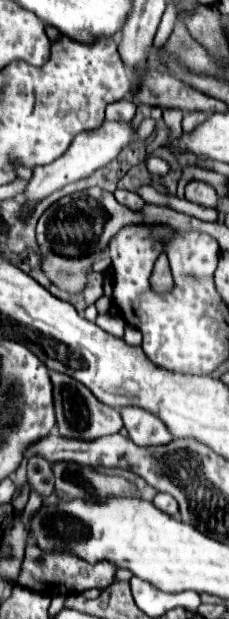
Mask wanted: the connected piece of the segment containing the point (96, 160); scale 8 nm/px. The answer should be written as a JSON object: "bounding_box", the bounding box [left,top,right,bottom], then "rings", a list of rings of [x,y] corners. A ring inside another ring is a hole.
{"bounding_box":[26,122,134,210],"rings":[[[104,122],[96,130],[80,132],[72,140],[72,144],[70,144],[68,152],[64,152],[64,156],[60,156],[58,160],[54,160],[48,166],[36,166],[34,168],[34,176],[32,176],[32,180],[28,182],[28,188],[26,188],[26,196],[28,196],[26,208],[30,210],[32,204],[40,202],[42,198],[52,194],[54,190],[64,188],[66,184],[72,184],[72,182],[76,182],[80,178],[86,178],[86,176],[90,176],[98,168],[104,168],[106,164],[110,164],[118,156],[118,152],[126,144],[130,144],[132,138],[134,138],[134,128],[130,124],[126,124],[126,122]]]}

